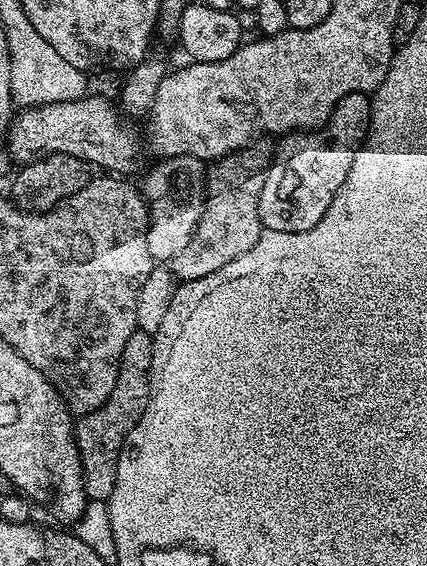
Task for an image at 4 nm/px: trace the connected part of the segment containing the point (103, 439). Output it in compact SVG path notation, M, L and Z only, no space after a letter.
M136 331L121 351L119 374L111 397L97 411L84 413L75 421L75 442L83 464L83 482L88 501L108 501L117 483L117 459L129 431L142 421L150 395L150 363L153 358L152 334Z

